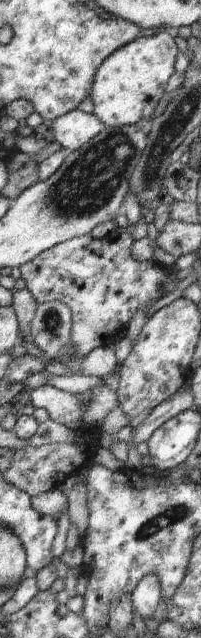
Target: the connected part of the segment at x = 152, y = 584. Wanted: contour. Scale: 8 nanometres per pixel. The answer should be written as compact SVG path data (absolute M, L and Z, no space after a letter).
M147 574L130 594L132 608L144 620L147 617L159 617L162 612L162 589L158 576Z

